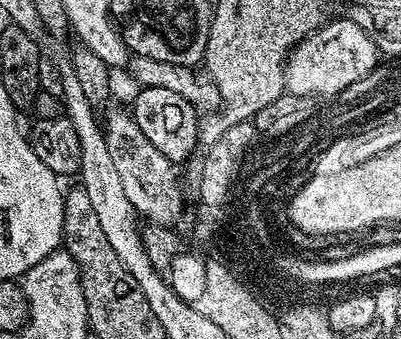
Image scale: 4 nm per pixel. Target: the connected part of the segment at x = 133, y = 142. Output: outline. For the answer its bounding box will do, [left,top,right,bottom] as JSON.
[103,109,183,228]

